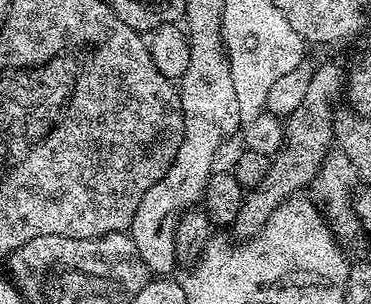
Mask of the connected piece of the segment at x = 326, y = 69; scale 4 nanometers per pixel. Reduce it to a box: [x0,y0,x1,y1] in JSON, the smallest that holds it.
[232,63,347,237]

